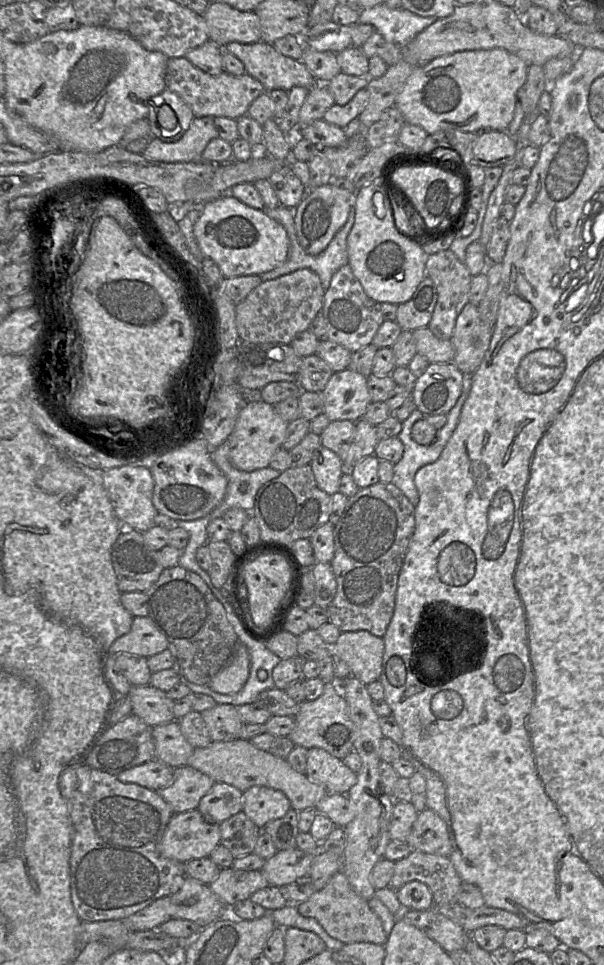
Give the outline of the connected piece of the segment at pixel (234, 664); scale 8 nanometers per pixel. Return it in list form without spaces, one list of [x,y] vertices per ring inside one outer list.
[[[239,639],[234,648],[232,660],[208,684],[208,687],[220,694],[234,694],[240,691],[249,678],[250,656]]]

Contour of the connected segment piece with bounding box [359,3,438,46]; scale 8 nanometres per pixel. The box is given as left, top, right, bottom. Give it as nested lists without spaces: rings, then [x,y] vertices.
[[[384,3],[359,9],[359,23],[372,25],[376,32],[396,46],[406,46],[438,18],[423,17],[407,9],[391,9]]]

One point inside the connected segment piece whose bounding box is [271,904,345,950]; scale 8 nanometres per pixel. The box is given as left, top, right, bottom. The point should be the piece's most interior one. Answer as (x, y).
(288, 916)

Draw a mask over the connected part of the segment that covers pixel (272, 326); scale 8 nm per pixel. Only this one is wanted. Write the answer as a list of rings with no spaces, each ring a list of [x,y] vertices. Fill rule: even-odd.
[[[308,268],[262,281],[236,305],[236,327],[241,343],[290,344],[298,333],[308,329],[321,311],[324,293],[319,276]]]

